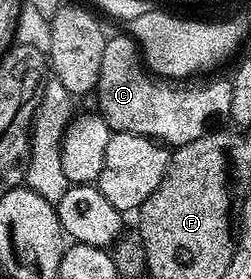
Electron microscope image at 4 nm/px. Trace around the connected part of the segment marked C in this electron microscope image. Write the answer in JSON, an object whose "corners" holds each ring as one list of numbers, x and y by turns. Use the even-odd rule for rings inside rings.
{"corners":[[112,33,108,37,105,52,101,55,101,76,97,87,98,113,102,114,103,119,107,121,114,133,133,132,146,138,154,138,156,142,174,148,205,136,212,128,218,127,222,123,219,122,222,118,230,115,233,104,230,77,211,78,208,82,199,82,203,80,160,80,145,69,140,47,135,39,126,33,123,34,114,35]]}

